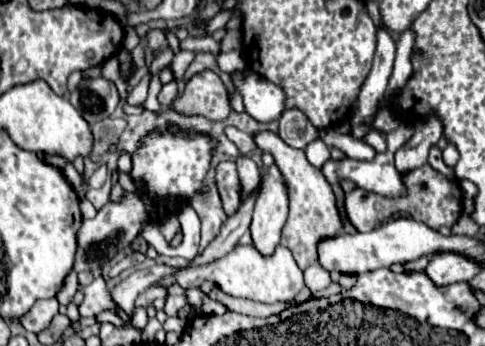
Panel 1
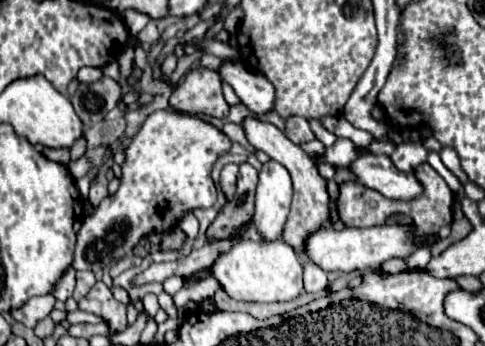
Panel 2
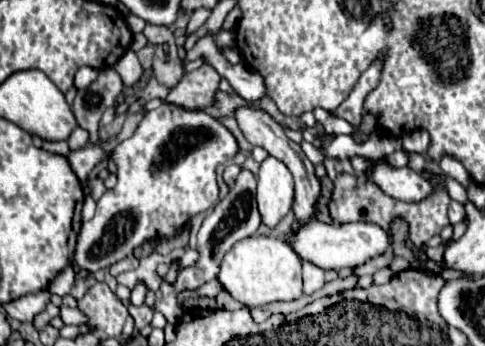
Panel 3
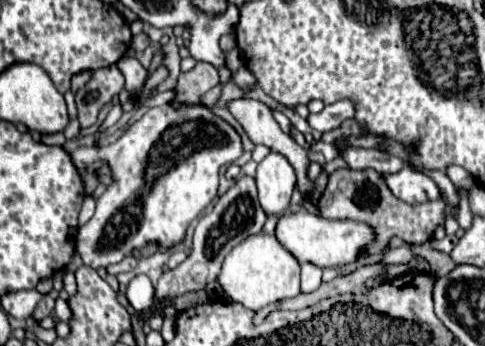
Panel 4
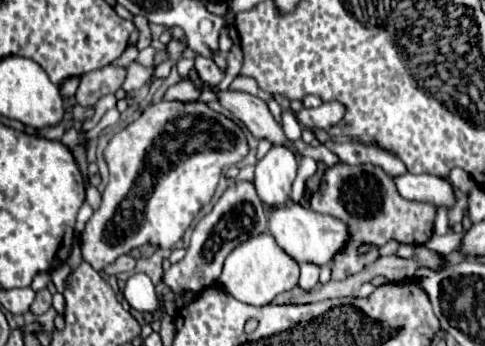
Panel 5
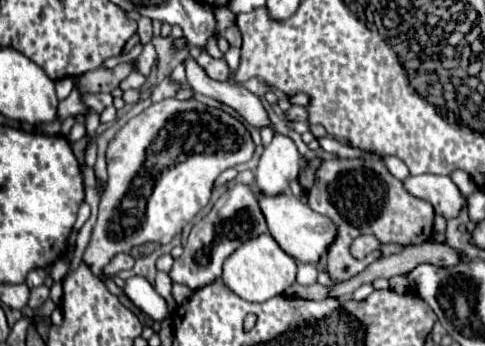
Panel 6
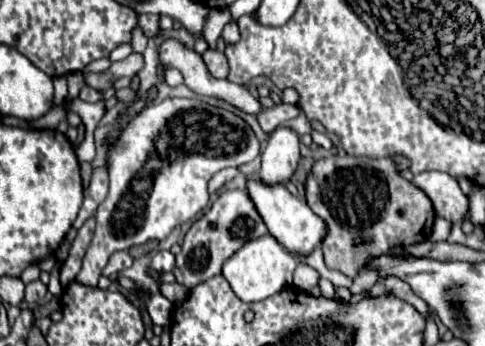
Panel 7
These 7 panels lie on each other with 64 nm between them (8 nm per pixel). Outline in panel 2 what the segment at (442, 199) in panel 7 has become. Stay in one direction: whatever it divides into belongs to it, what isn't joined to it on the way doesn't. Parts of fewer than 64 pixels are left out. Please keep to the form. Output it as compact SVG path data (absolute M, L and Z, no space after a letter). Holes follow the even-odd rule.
M366 154L350 166L364 186L378 190L386 198L412 200L424 192L424 186L418 182L414 172L398 170L388 156Z

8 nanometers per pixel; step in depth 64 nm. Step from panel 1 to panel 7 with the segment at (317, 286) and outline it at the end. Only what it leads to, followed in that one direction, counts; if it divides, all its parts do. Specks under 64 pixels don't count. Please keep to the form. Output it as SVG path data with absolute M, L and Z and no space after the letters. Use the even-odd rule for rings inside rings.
M308 264L296 266L296 272L294 272L294 286L296 288L310 290L310 288L318 286L318 280L320 280L320 274L312 266L308 266Z

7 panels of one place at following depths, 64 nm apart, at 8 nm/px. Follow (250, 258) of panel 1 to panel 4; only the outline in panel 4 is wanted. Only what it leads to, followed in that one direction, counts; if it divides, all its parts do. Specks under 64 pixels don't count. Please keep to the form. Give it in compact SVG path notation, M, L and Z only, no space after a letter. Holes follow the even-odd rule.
M260 232L232 248L222 264L218 284L234 302L250 310L260 310L272 302L300 294L300 264L272 234Z

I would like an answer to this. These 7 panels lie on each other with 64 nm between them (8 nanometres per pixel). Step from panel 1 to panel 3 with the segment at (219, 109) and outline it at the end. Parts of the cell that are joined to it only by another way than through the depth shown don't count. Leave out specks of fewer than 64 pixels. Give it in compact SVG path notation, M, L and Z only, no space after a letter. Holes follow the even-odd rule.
M202 64L200 68L184 74L184 78L170 90L168 102L188 110L204 110L212 104L218 84L218 72L212 66Z

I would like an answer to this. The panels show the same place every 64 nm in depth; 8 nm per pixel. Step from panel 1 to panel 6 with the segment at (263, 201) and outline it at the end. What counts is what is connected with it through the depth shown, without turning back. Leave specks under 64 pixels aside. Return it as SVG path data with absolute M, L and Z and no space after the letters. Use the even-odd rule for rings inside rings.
M276 132L272 142L264 148L256 168L256 186L264 194L280 194L288 190L290 180L296 180L302 164L296 144L290 136Z

